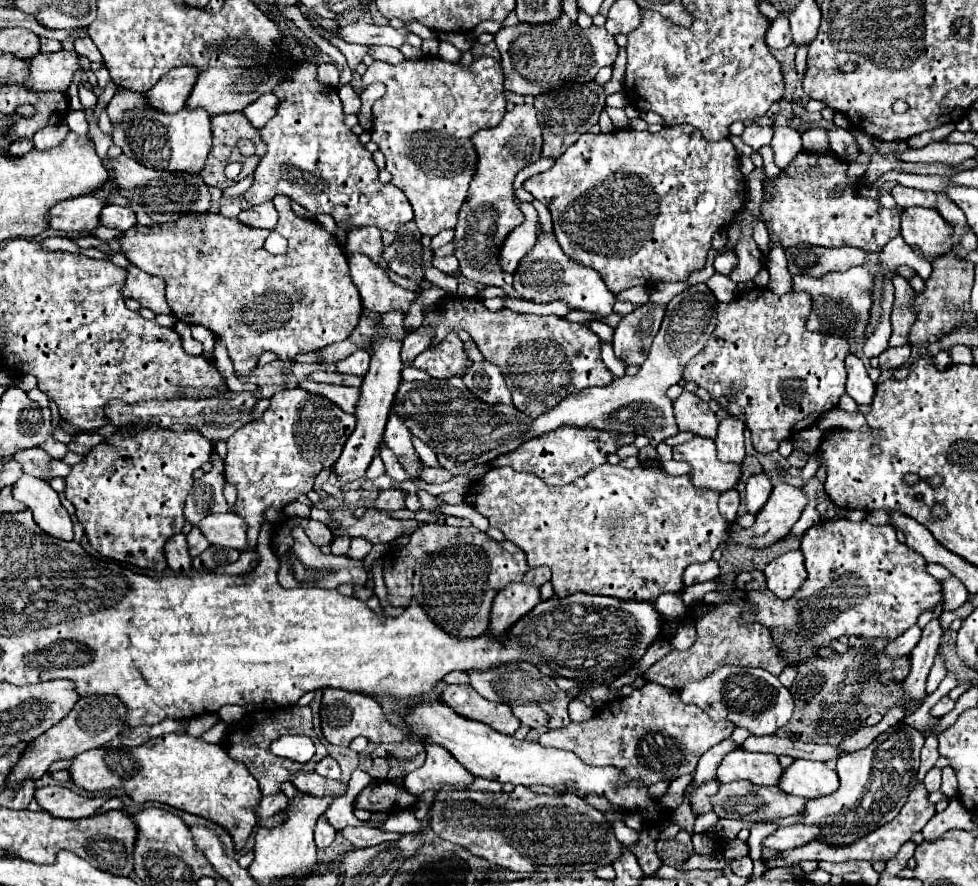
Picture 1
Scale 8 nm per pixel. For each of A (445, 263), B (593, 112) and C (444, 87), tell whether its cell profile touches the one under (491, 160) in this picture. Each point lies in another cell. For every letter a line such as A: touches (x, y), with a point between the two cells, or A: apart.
A: touches (457, 260)
B: touches (540, 129)
C: touches (476, 163)

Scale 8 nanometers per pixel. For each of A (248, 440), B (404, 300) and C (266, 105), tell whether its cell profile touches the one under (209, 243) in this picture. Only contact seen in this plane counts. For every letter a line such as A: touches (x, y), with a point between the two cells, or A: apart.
A: apart
B: touches (353, 283)
C: apart

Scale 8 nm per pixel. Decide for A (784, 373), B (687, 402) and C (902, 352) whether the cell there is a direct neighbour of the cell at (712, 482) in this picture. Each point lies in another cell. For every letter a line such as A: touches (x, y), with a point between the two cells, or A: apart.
A: apart
B: touches (705, 437)
C: apart

